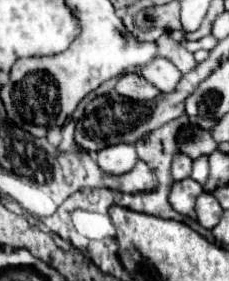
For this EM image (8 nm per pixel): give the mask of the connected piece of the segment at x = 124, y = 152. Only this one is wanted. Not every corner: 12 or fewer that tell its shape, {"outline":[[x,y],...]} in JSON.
{"outline":[[131,143],[103,147],[99,167],[111,175],[131,171],[137,153]]}

